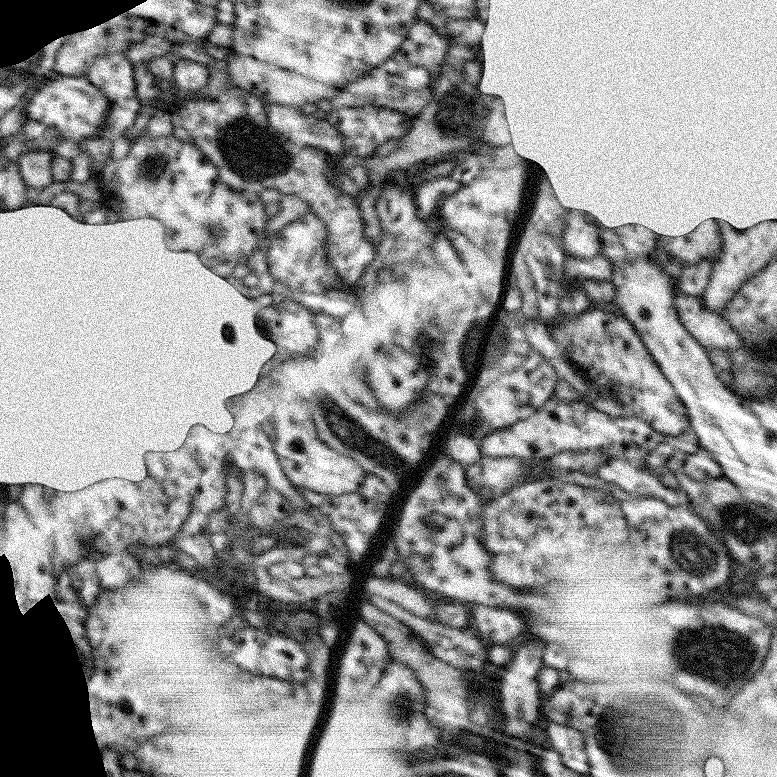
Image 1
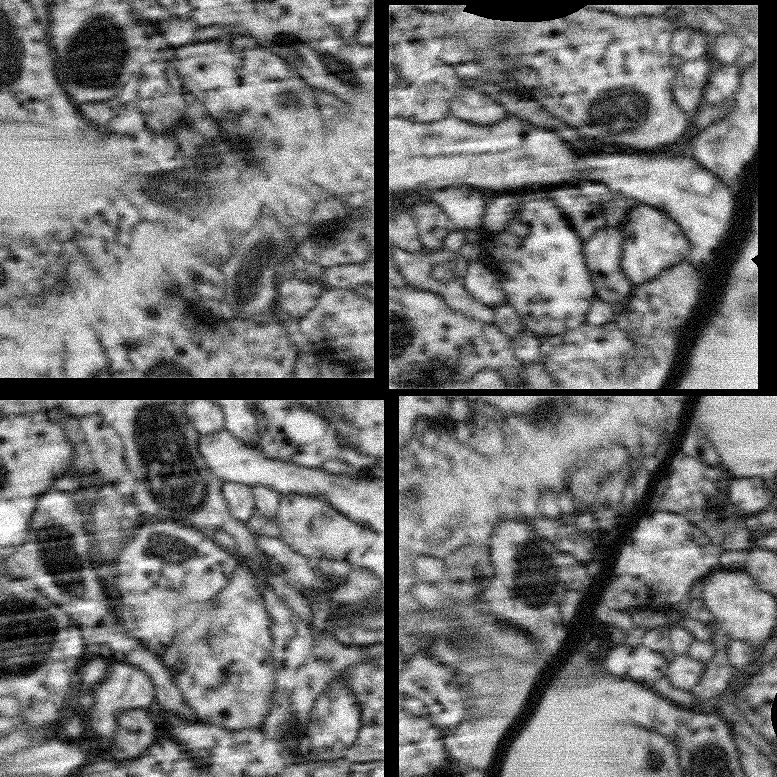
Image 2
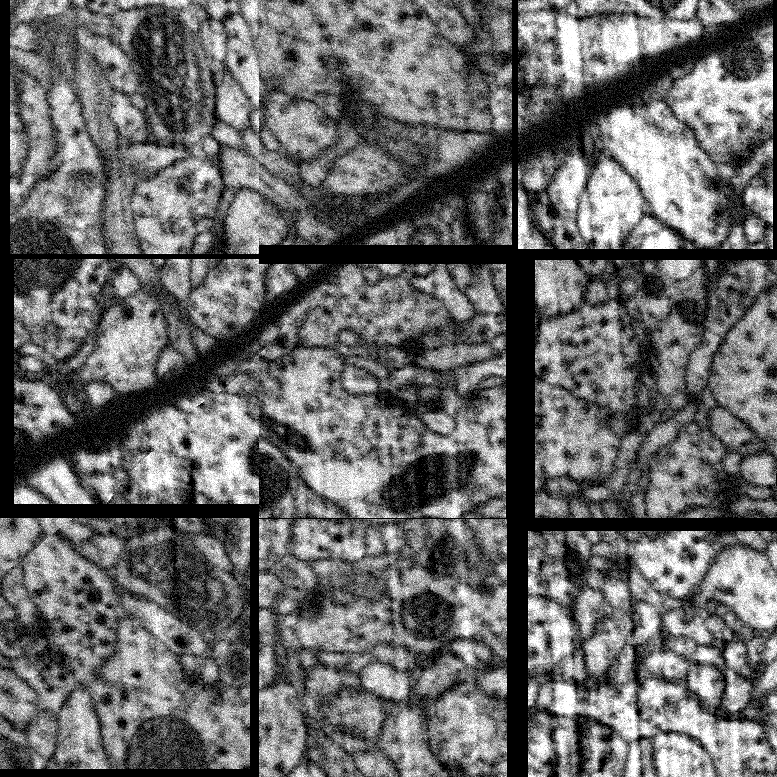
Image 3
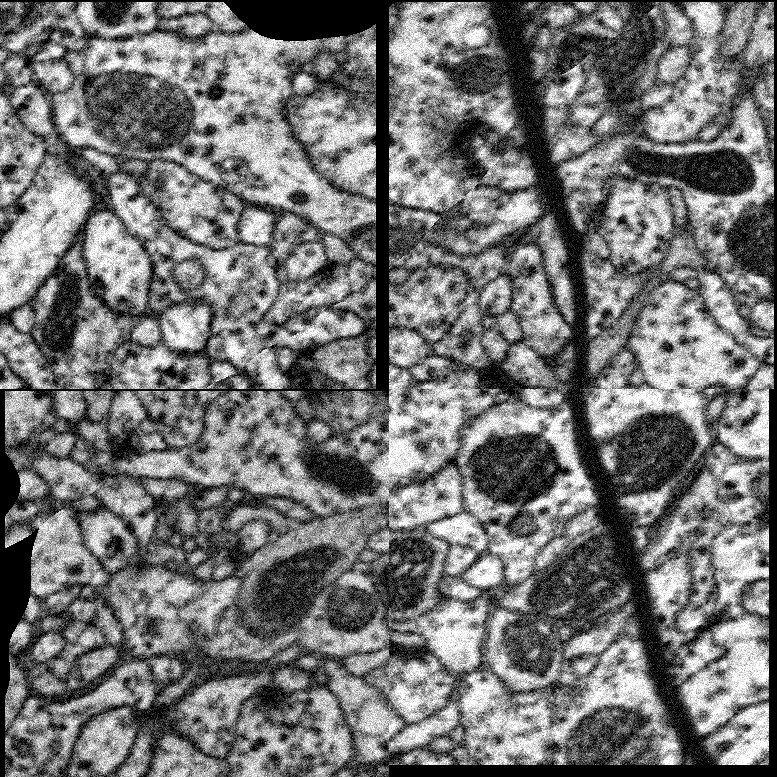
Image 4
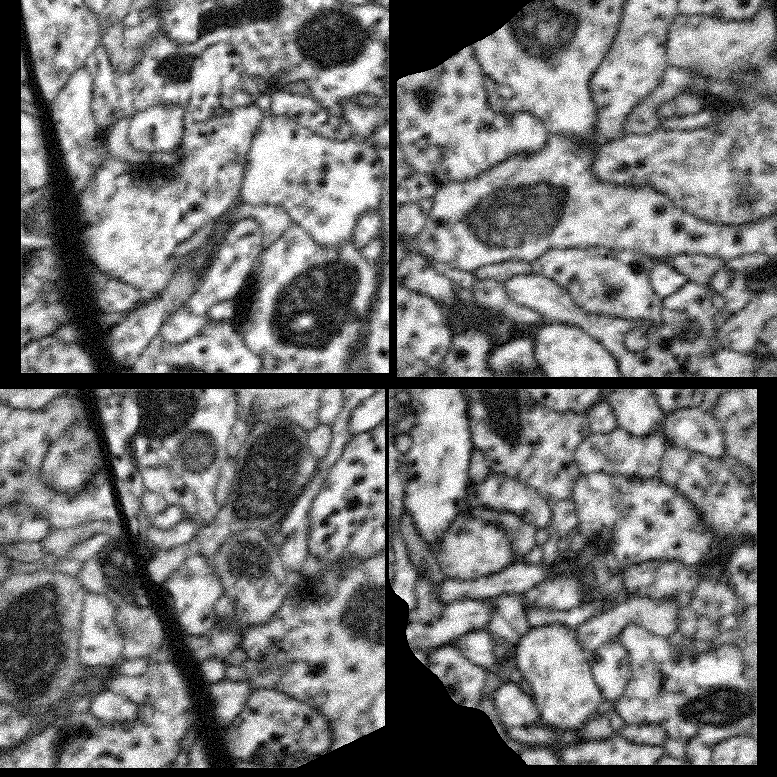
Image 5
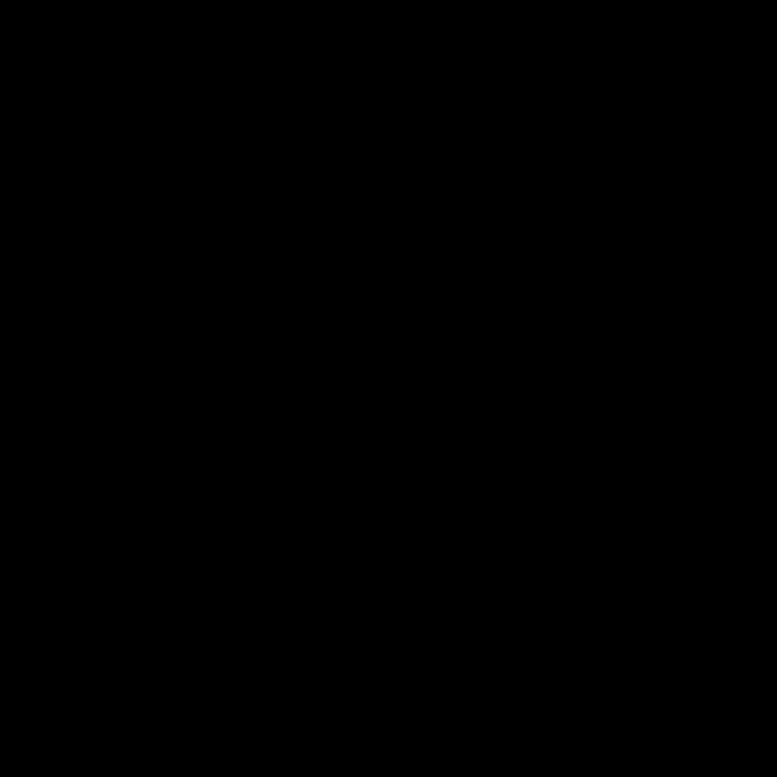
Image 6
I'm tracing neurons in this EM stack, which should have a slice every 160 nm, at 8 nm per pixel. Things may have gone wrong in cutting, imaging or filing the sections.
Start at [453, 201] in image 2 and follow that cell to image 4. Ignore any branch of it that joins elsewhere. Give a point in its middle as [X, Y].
[256, 226]

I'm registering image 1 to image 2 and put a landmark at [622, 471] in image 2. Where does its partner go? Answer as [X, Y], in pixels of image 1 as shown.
[276, 218]

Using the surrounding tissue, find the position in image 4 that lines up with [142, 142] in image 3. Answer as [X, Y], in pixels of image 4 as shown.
[657, 134]

